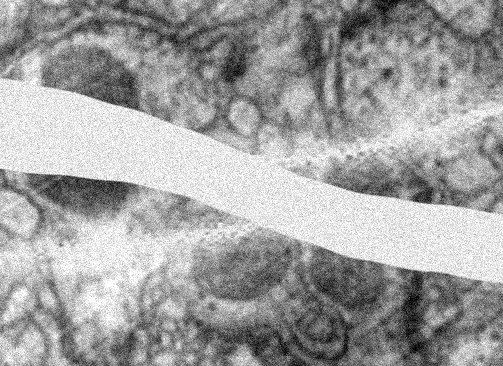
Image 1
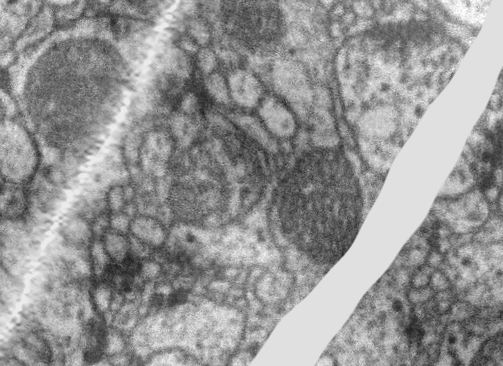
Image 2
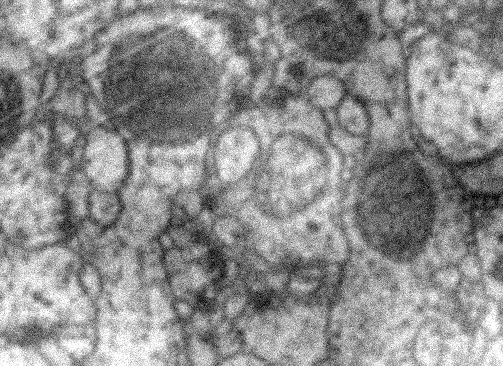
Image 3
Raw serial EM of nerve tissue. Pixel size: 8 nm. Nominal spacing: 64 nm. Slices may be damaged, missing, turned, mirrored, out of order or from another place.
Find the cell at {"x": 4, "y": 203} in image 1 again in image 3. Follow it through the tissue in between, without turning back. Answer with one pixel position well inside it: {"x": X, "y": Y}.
{"x": 106, "y": 161}

